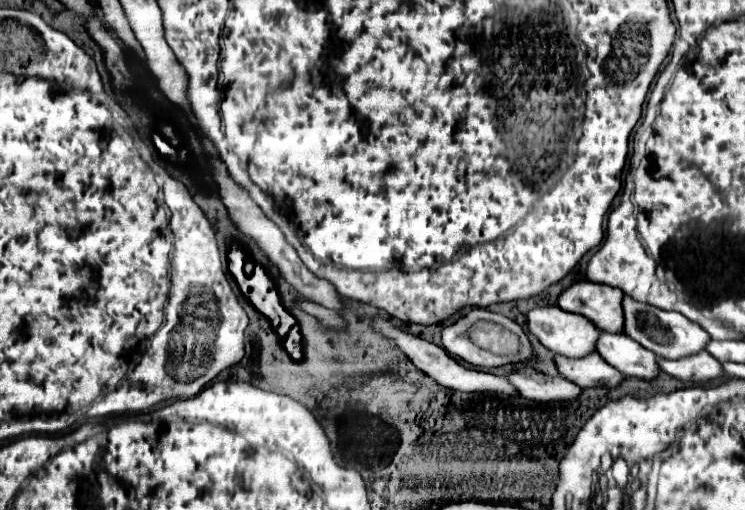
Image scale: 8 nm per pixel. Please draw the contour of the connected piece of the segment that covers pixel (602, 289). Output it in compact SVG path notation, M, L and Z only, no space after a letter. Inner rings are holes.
M580 281L558 297L558 307L570 313L584 315L602 331L624 333L622 297L624 293L616 287Z

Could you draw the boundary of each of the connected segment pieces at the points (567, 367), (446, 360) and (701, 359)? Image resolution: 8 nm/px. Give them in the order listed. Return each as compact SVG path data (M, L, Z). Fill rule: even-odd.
M590 353L584 359L556 355L556 363L560 375L580 387L618 387L624 381L624 375L608 365L598 353Z
M374 317L372 321L372 327L380 333L384 333L386 337L390 337L408 357L410 361L420 369L424 371L426 375L430 375L434 381L438 381L440 385L448 387L448 389L454 389L454 391L464 391L464 393L482 393L482 391L492 391L492 393L502 393L502 395L514 395L518 397L520 393L516 391L516 387L512 387L512 383L508 383L508 379L504 379L502 375L492 375L492 373L484 373L484 371L478 371L478 369L468 369L464 365L460 365L454 357L450 357L440 345L434 345L430 341L424 341L420 337L414 337L414 335L408 335L396 327L392 327L388 321L380 319L380 317Z
M708 351L690 355L690 357L682 357L676 361L658 359L658 365L664 373L668 373L680 381L688 381L688 383L696 383L696 385L706 385L714 379L724 377L724 369L720 367L720 361L716 361L712 355L708 355Z

